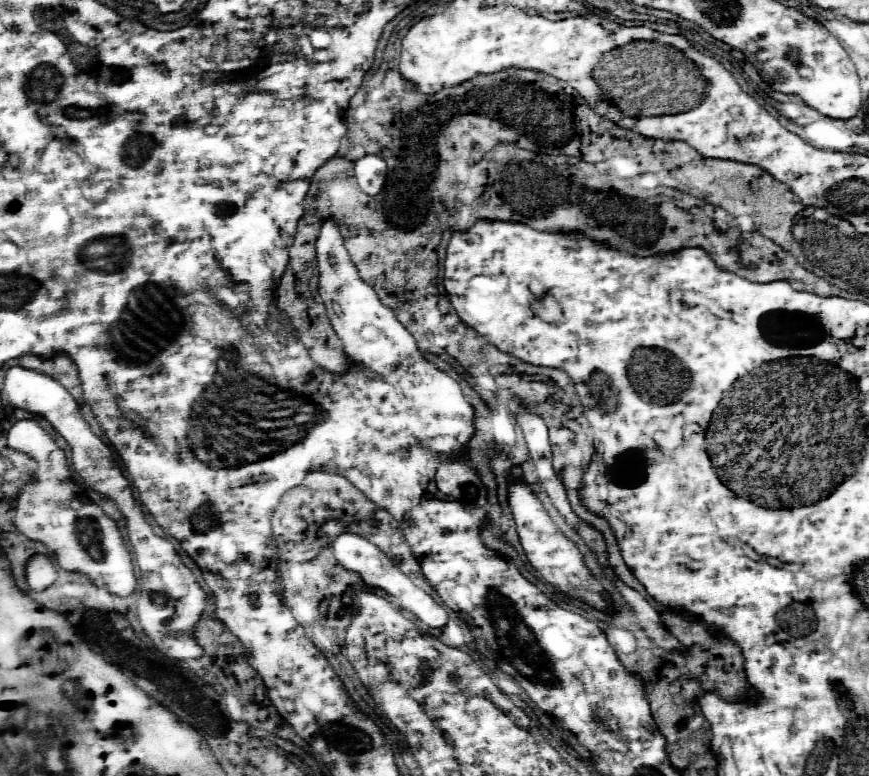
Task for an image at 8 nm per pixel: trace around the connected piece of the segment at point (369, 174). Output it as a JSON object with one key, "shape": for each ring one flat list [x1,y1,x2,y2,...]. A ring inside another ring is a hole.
{"shape":[[363,156,355,162,355,180,365,194,379,194,385,184,387,164,379,156]]}

